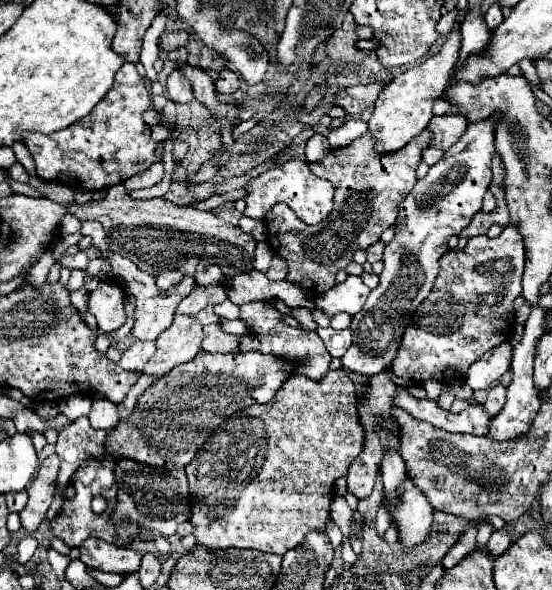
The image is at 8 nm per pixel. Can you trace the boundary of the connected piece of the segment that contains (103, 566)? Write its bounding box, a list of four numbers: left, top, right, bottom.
[80,538,142,574]

